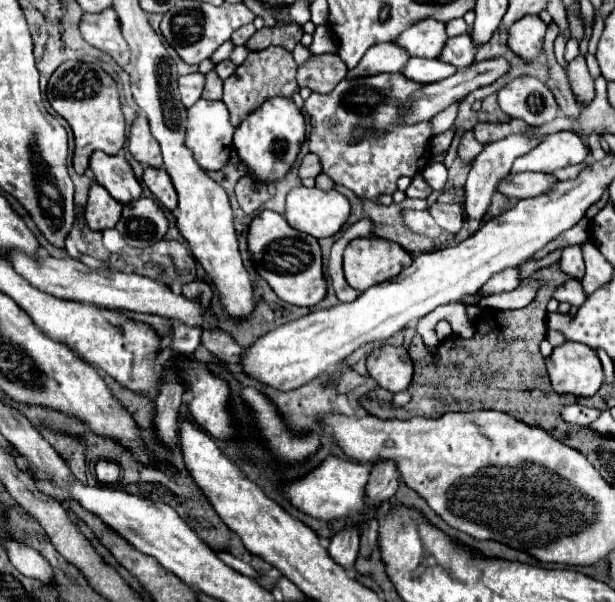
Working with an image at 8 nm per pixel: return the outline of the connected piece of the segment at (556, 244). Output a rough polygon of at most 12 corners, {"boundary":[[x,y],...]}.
{"boundary":[[584,216],[576,226],[560,234],[548,248],[538,250],[534,258],[588,240],[590,220]]}

